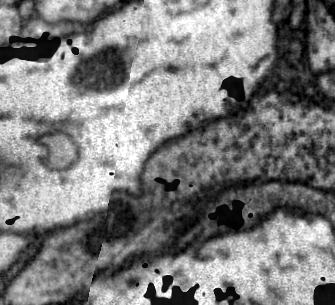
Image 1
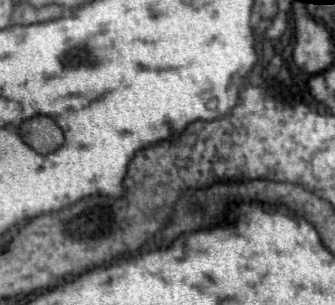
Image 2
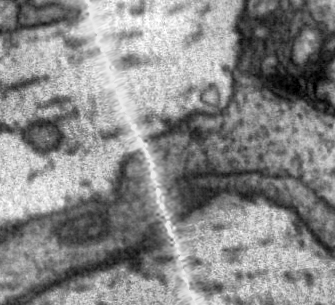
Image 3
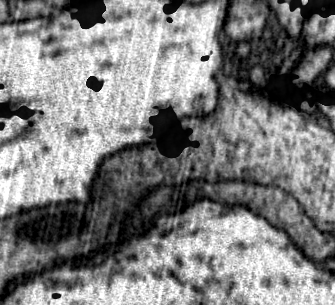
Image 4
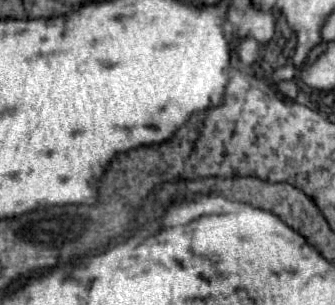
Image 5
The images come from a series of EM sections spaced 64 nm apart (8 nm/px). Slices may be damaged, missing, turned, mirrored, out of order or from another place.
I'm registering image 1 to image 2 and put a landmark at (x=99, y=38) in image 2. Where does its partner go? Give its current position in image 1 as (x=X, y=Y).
(x=111, y=55)

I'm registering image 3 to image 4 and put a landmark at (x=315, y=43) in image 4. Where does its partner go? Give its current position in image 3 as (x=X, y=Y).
(x=326, y=33)

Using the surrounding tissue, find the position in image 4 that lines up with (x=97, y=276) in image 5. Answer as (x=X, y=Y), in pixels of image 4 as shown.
(x=81, y=278)

